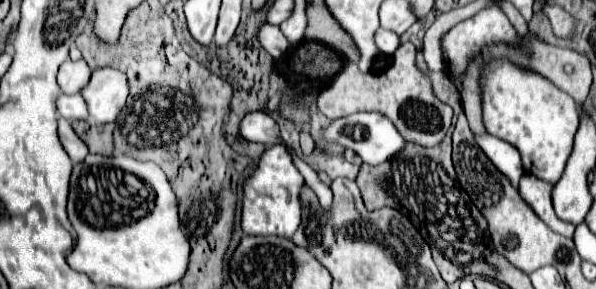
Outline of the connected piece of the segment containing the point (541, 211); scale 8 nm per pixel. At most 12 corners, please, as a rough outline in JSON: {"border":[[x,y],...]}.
{"border":[[526,173],[520,179],[522,197],[544,223],[564,237],[574,237],[574,225],[556,217],[554,183]]}

